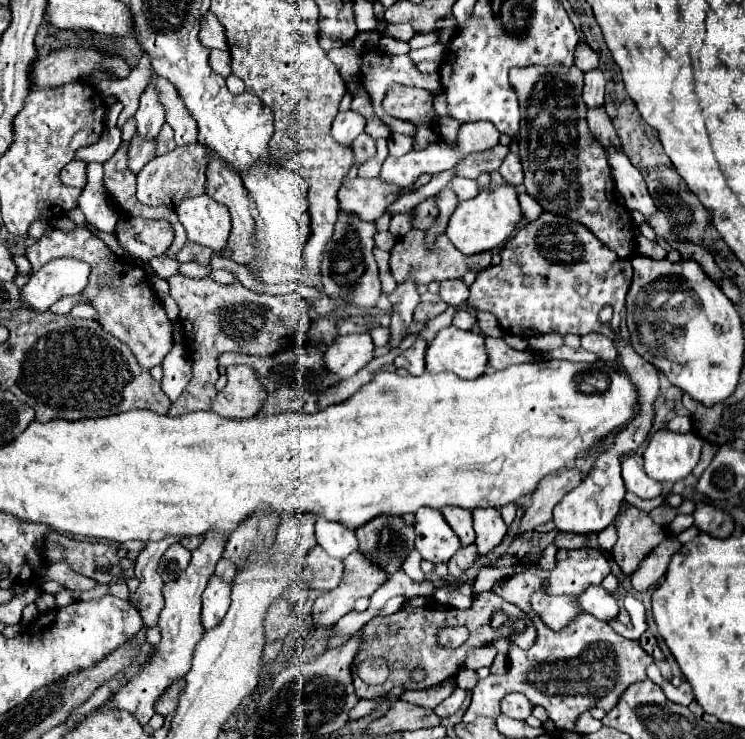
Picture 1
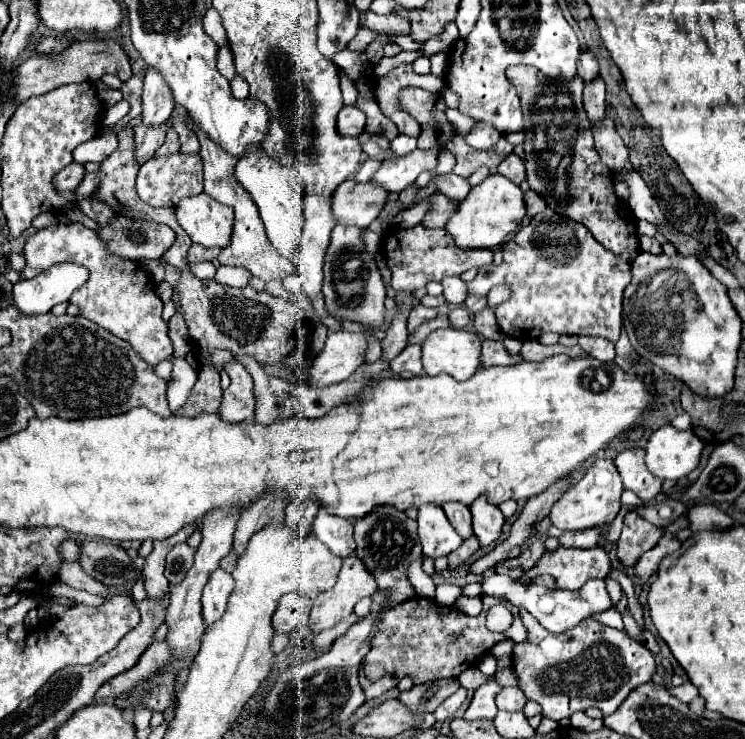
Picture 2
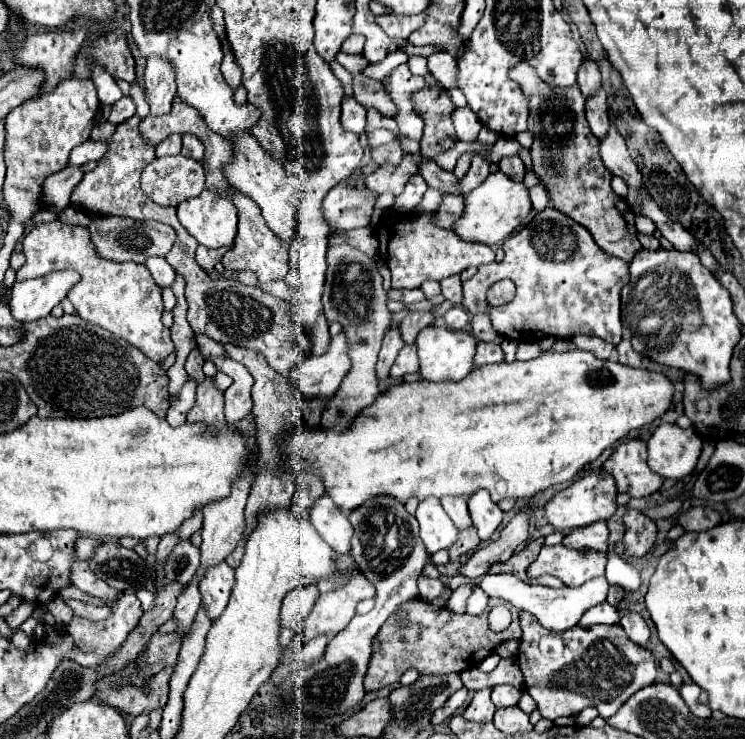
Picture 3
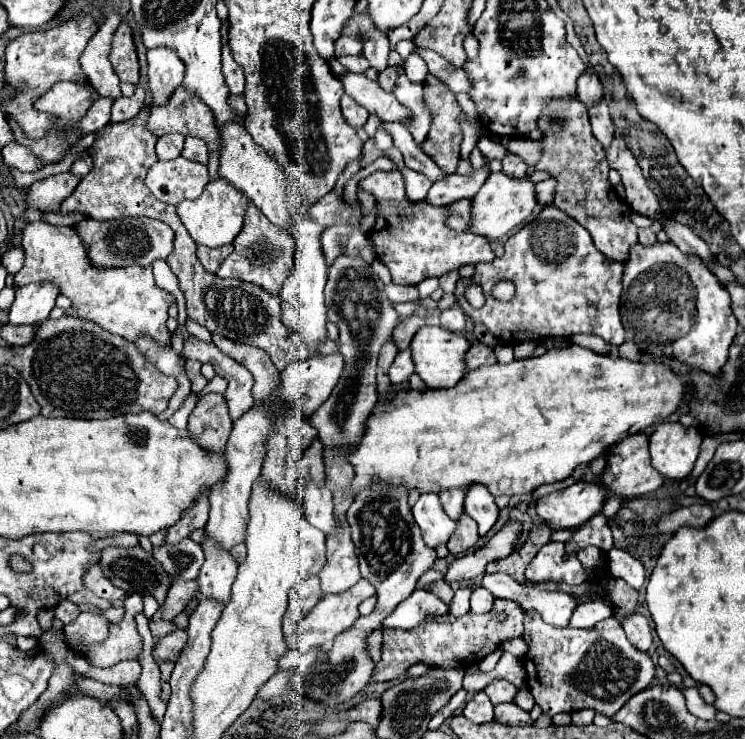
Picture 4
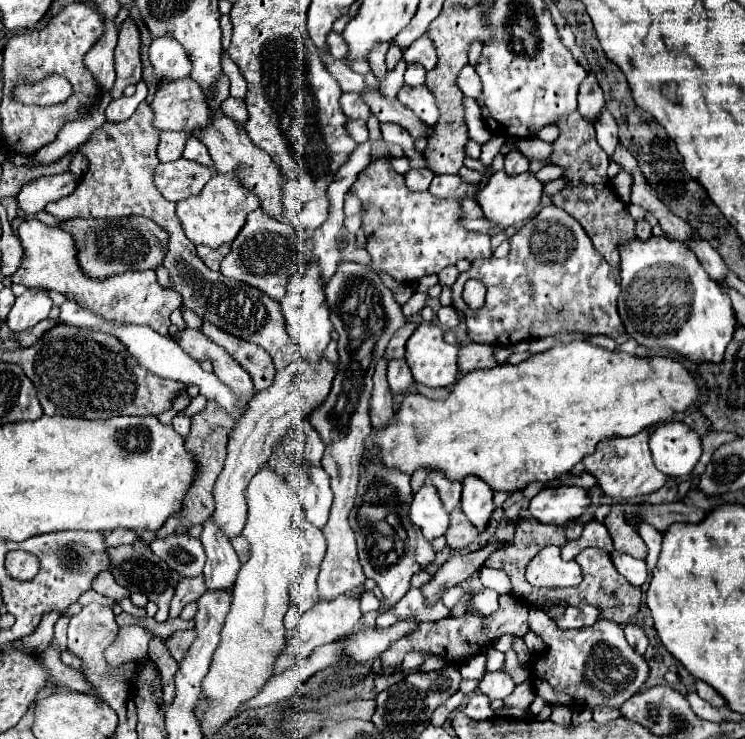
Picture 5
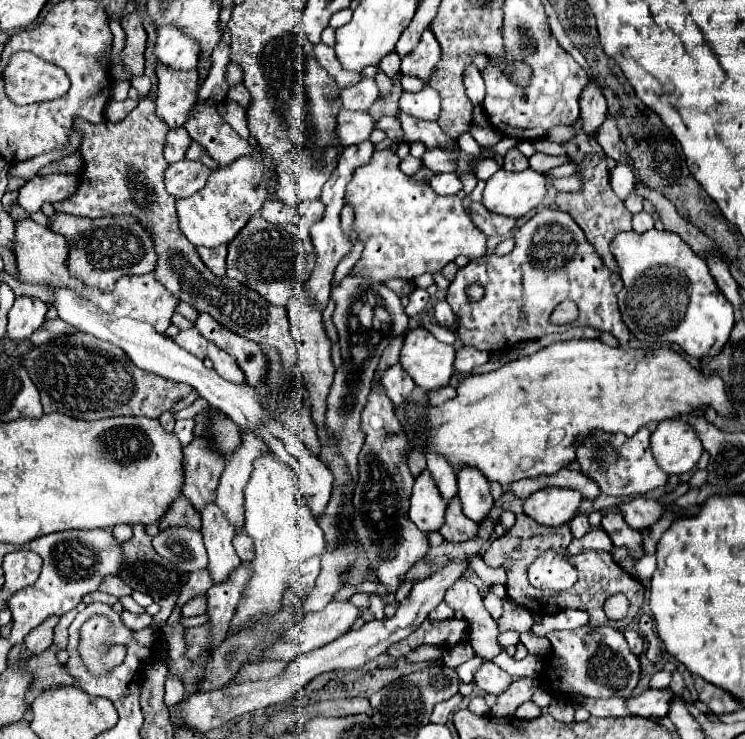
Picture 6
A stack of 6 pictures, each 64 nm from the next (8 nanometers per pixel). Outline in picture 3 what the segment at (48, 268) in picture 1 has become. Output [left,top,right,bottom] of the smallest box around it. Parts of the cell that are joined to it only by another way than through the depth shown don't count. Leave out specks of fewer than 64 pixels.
[10,270,80,322]

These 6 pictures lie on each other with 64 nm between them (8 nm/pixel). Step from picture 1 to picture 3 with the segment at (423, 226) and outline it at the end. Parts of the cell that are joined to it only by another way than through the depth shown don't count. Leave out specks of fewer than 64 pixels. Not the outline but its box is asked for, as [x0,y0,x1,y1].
[434,196,464,228]

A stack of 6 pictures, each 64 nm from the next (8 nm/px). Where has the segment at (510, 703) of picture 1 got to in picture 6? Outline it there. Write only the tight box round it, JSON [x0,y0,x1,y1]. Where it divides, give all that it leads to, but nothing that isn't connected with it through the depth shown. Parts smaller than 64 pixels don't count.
[474,660,512,696]

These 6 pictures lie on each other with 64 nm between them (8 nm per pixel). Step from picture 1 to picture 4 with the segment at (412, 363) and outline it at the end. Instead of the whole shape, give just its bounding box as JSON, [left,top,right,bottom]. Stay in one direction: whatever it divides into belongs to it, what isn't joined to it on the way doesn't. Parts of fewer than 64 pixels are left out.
[388,348,414,384]

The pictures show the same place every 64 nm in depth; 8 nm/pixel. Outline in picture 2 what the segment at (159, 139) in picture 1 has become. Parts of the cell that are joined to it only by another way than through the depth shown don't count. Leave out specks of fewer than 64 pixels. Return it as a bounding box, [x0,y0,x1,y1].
[156,128,180,156]

